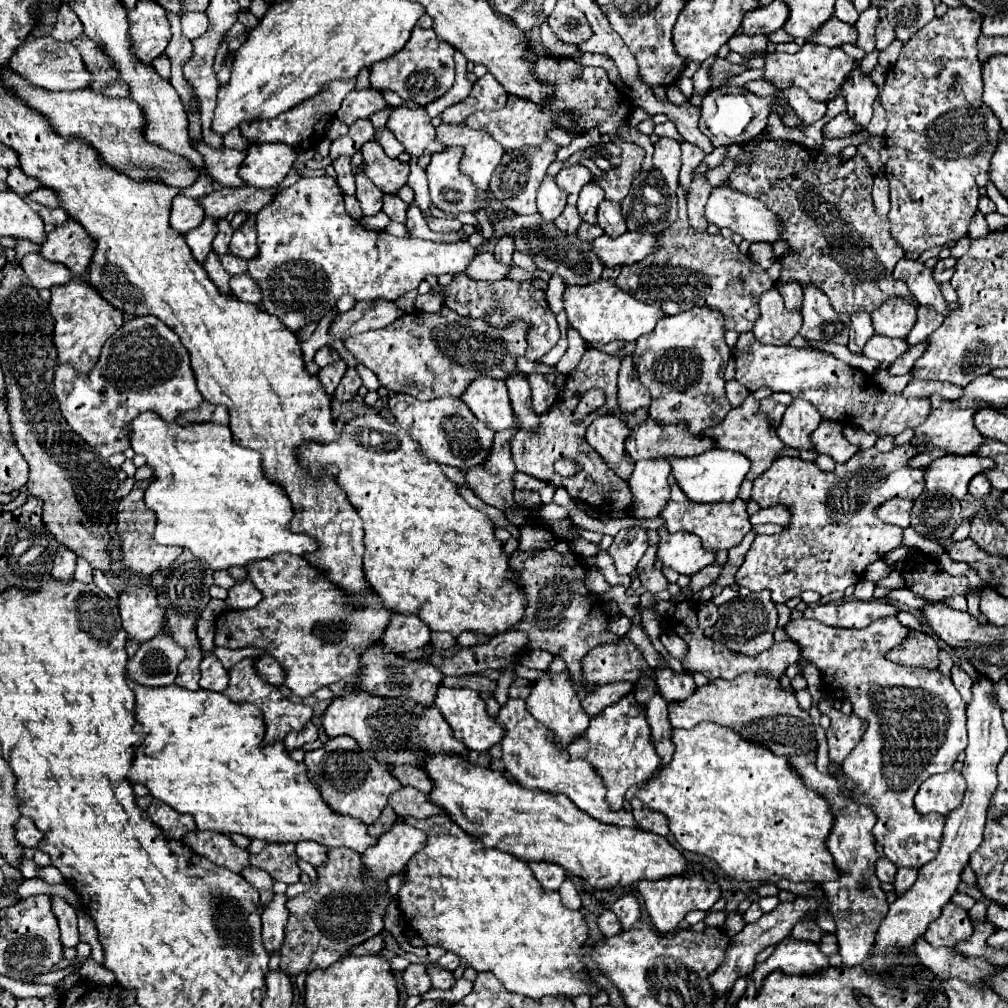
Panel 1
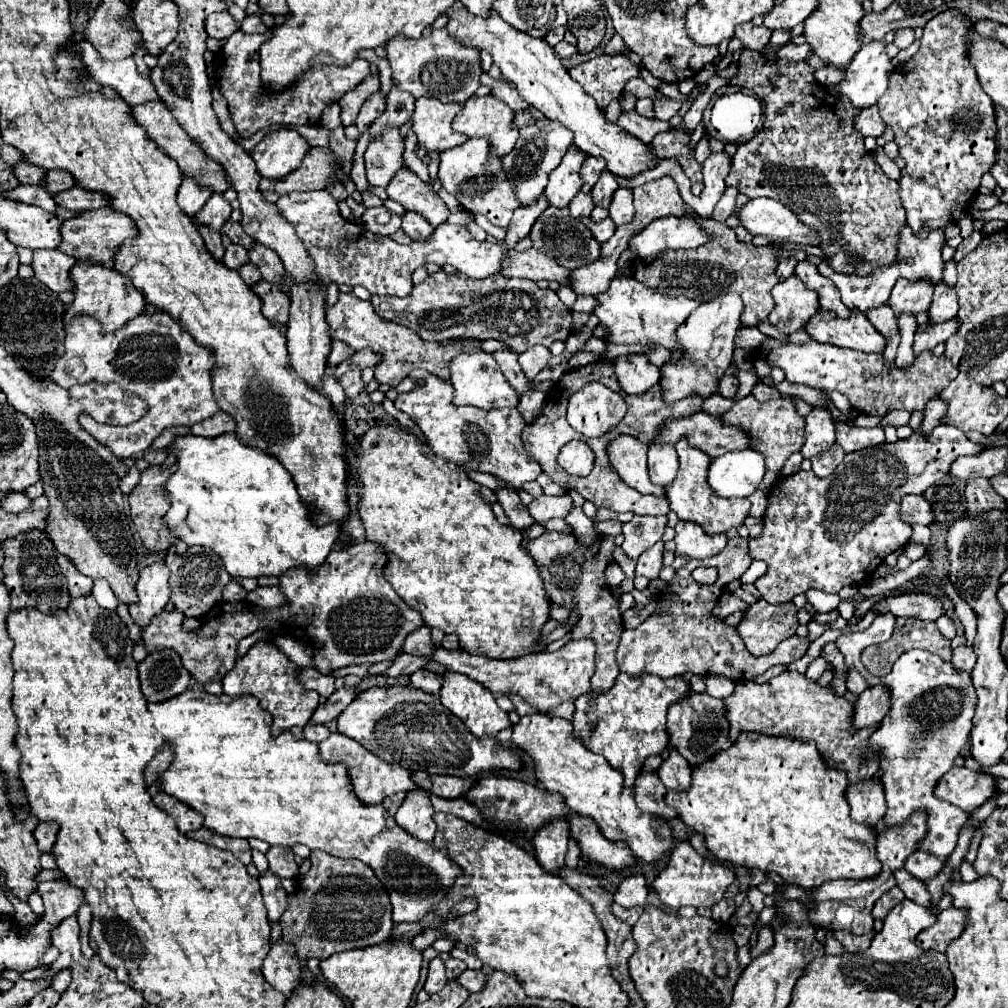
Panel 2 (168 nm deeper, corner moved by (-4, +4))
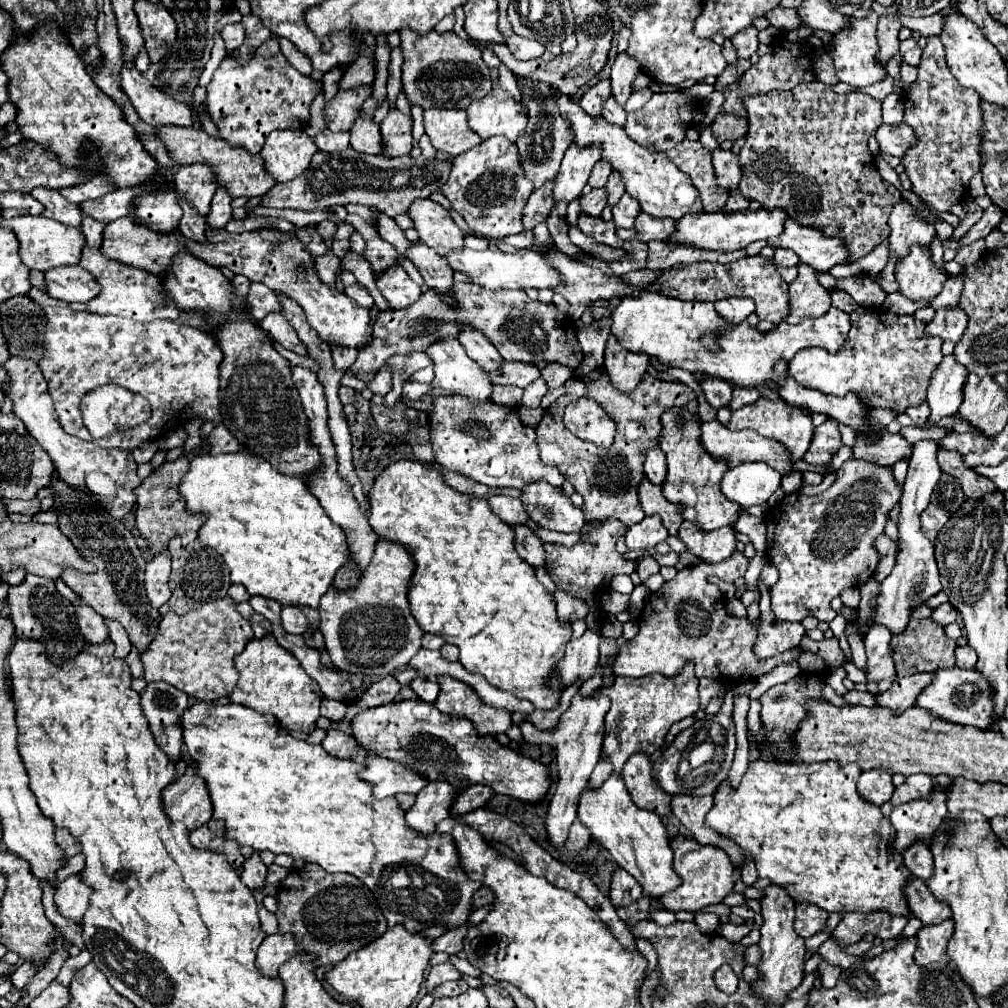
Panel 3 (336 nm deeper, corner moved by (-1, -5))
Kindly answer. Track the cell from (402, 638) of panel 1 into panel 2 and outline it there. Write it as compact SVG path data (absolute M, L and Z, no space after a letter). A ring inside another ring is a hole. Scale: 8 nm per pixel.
M420 626L416 628L414 632L410 632L404 640L404 652L408 654L416 654L416 656L428 656L432 654L432 658L440 664L444 664L446 668L450 670L456 670L460 674L466 674L470 676L472 680L484 684L492 694L504 694L504 692L514 692L514 694L520 694L530 706L534 706L538 712L546 714L550 708L562 704L562 702L568 702L568 700L576 700L578 696L582 694L588 694L590 692L590 676L592 676L592 668L594 668L594 644L592 640L584 638L584 640L572 640L568 642L564 648L548 654L548 652L538 652L538 654L526 654L526 656L520 656L520 658L510 658L510 660L494 660L494 658L488 658L488 656L474 656L474 654L468 654L468 652L462 652L462 656L444 656L444 648L438 648L434 650L432 648L432 642L430 642L430 626Z

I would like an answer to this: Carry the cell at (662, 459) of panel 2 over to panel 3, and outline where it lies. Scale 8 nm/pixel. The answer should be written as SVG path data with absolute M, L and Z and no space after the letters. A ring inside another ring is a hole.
M659 447L649 449L645 453L645 477L649 477L653 485L661 485L665 481L665 473L667 473L665 455L661 453Z

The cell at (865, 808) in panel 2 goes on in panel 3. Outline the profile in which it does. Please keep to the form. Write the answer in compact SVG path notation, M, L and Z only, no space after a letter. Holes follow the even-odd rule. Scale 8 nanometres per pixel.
M871 769L871 771L865 771L859 779L859 793L873 805L881 807L883 803L887 803L895 791L895 785L891 781L893 773L891 769Z

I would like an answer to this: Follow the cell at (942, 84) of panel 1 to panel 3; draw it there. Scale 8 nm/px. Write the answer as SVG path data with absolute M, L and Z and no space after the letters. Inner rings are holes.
M929 37L927 47L923 49L921 65L919 65L919 77L917 83L911 85L911 89L905 95L905 117L903 121L913 127L917 133L917 145L903 157L903 167L907 169L907 177L913 183L913 191L935 211L949 211L953 205L961 203L967 189L969 179L979 173L981 169L981 97L973 89L965 89L955 81L955 77L949 73L945 63L945 47L941 45L939 37Z

